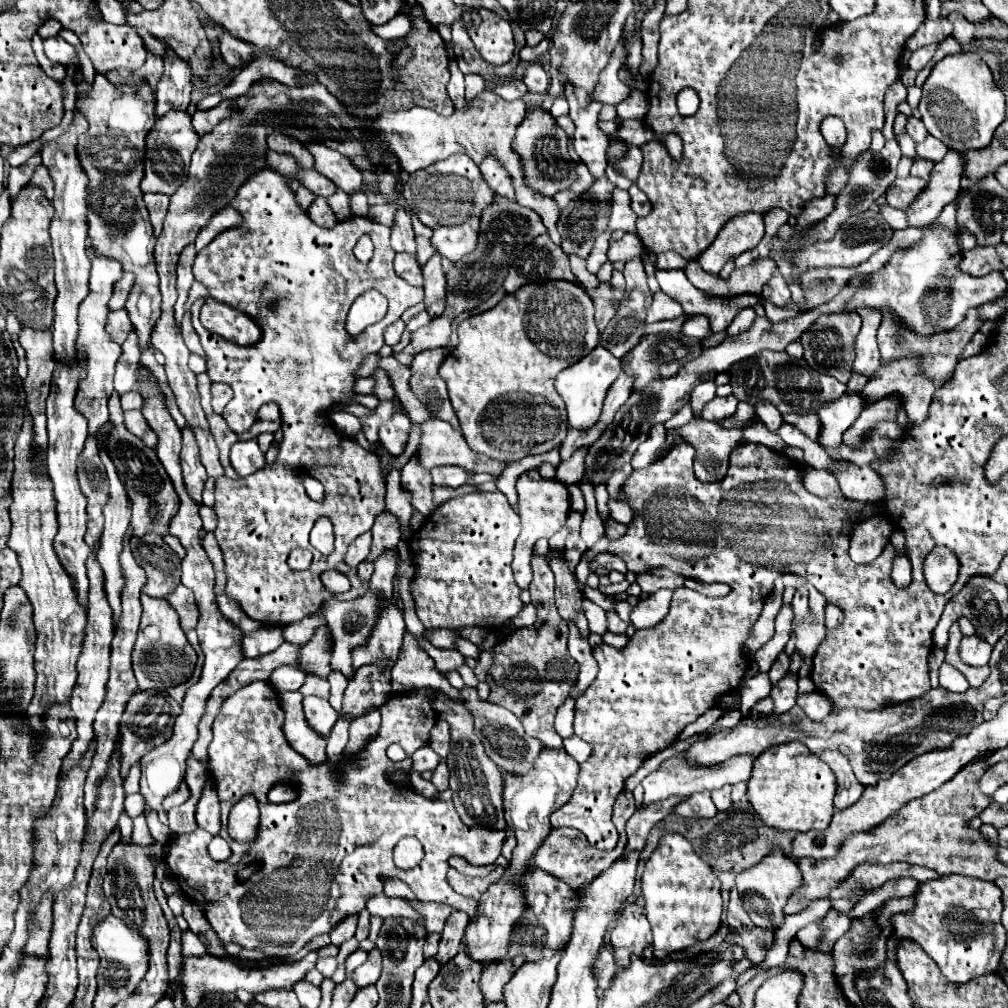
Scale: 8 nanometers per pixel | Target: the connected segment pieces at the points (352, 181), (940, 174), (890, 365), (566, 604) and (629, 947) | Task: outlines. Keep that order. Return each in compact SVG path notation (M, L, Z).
M307 142L305 148L313 154L315 158L315 164L313 168L327 176L337 188L341 188L343 192L357 192L361 190L361 184L363 184L363 176L361 172L351 164L351 160L343 154L339 154L337 150L331 150L327 148L325 144L321 142Z
M949 150L943 160L935 162L931 170L931 180L905 210L911 228L931 224L941 214L941 210L957 198L957 192L961 190L963 170L965 162L961 160L961 152L955 150Z
M901 358L901 360L895 360L895 362L881 362L877 372L875 372L875 376L867 382L867 386L861 391L861 396L865 400L865 407L867 407L891 394L891 392L893 394L901 394L911 426L913 424L921 424L921 420L925 420L931 396L935 392L935 384L933 384L931 378L925 376L925 372L921 368L921 358Z
M553 552L547 554L549 566L555 574L555 606L559 610L559 616L565 618L565 622L573 622L579 628L579 634L585 638L589 636L587 620L581 612L581 600L583 592L577 588L575 574L567 568L565 558L557 558Z
M627 904L621 916L615 920L609 932L609 944L613 948L615 962L627 966L629 958L641 956L647 946L651 946L651 928L639 904Z

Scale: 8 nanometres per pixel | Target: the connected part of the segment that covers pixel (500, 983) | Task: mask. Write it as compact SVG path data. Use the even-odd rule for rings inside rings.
M489 964L489 968L483 970L479 988L483 992L485 1002L501 1002L503 1000L503 996L501 996L503 986L511 980L515 970L517 970L515 964Z

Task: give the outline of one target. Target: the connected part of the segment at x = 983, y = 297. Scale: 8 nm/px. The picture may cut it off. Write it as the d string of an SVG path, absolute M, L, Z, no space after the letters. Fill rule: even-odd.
M927 226L923 228L921 240L913 242L907 250L895 252L889 262L879 270L867 276L863 292L857 292L843 310L857 308L885 308L889 306L907 322L907 328L915 334L937 334L953 328L965 318L969 308L995 302L1005 296L1007 282L1001 272L989 272L985 276L969 276L959 270L963 250L957 244L961 228L953 230L945 226Z

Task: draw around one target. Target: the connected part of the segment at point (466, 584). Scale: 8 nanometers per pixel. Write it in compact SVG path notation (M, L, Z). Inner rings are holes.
M473 492L457 496L425 518L423 526L413 534L410 547L416 557L411 592L416 614L427 630L463 626L501 628L505 622L509 622L523 610L523 602L519 600L521 588L515 584L511 570L513 546L519 532L519 516L501 492Z

